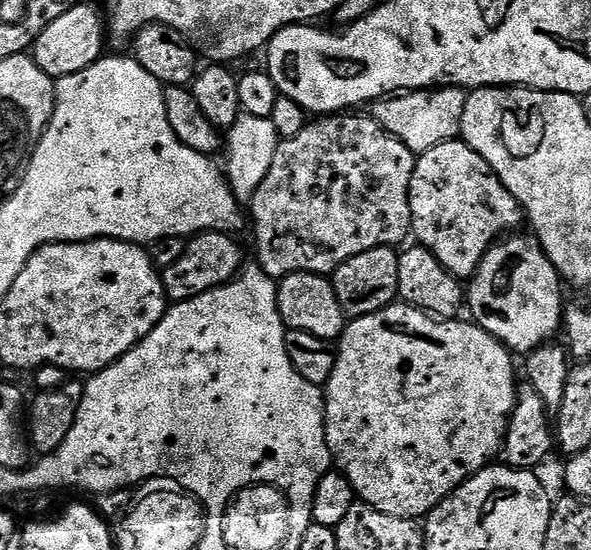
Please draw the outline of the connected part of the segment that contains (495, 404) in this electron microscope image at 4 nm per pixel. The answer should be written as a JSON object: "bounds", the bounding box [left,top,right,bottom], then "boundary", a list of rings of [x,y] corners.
{"bounds":[325,304,517,519],"boundary":[[[392,304],[369,316],[350,319],[338,339],[333,376],[325,387],[327,443],[331,449],[334,465],[339,473],[344,474],[349,480],[349,484],[353,484],[356,495],[368,506],[377,508],[389,516],[422,519],[431,513],[433,507],[446,500],[462,482],[469,481],[473,475],[492,465],[500,457],[503,441],[511,423],[511,413],[515,407],[517,381],[515,382],[514,360],[516,359],[512,351],[495,339],[492,334],[475,325],[474,321],[463,321],[440,320],[432,318],[424,310],[418,310],[416,306]]]}

